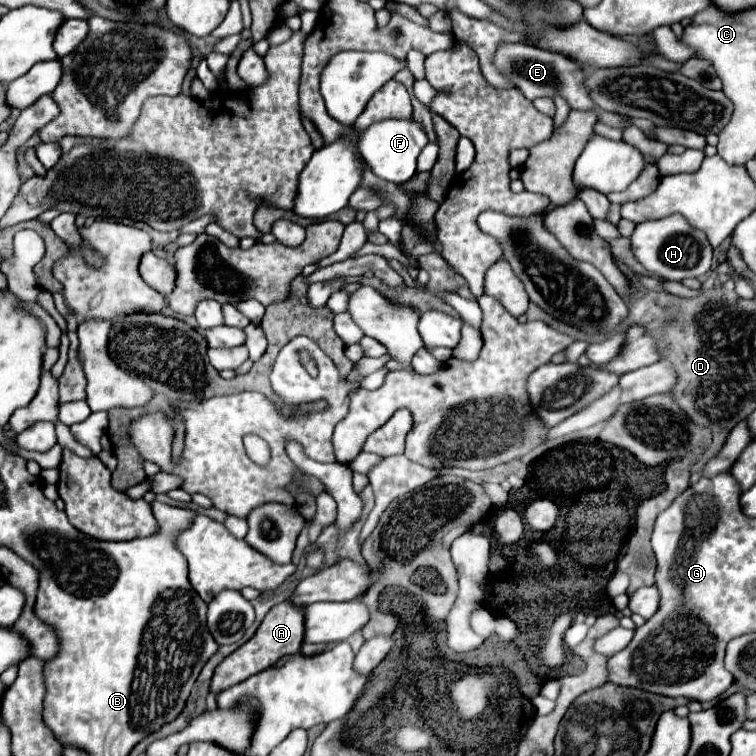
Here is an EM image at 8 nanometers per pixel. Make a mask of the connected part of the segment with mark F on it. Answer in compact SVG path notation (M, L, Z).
M384 119L374 125L370 125L366 131L362 131L358 147L374 175L378 175L384 181L390 183L404 183L414 177L416 173L416 159L420 151L426 147L428 137L424 127L414 119Z

